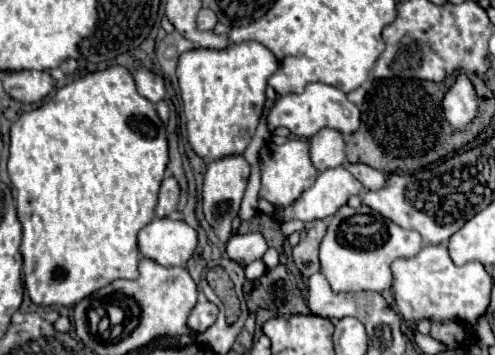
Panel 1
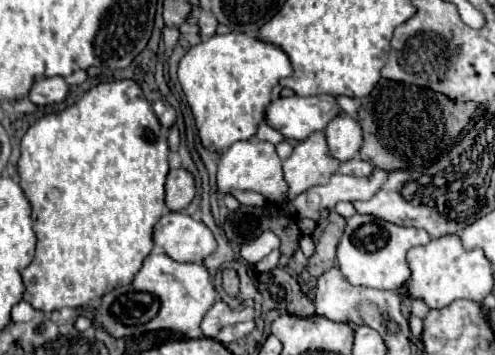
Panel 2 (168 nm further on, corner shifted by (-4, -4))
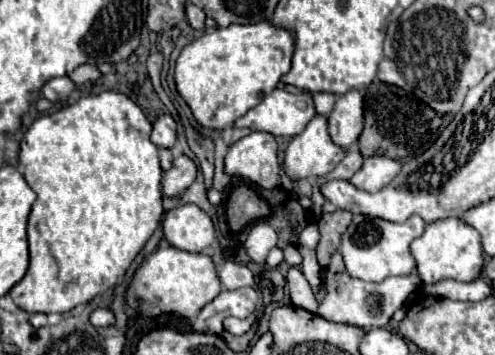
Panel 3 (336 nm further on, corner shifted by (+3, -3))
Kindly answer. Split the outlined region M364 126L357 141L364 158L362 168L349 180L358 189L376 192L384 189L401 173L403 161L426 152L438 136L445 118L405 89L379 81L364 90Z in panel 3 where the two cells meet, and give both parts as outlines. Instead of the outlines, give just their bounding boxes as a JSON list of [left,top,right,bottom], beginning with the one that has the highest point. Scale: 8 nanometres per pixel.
[[357,78,445,161],[349,155,403,192]]

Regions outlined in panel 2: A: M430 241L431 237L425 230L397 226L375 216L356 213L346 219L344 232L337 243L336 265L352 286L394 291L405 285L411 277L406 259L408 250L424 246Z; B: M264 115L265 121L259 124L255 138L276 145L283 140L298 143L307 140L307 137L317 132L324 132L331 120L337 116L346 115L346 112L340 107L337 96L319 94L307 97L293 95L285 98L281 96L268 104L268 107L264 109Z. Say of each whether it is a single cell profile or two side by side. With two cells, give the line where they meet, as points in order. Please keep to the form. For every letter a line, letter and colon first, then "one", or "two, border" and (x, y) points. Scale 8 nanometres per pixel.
A: one
B: two, border (265, 120), (275, 128), (286, 139)

